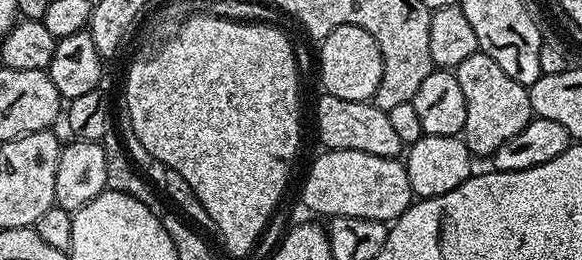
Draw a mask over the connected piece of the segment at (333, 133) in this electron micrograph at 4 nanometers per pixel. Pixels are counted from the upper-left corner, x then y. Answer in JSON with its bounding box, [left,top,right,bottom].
[314,92,404,158]

